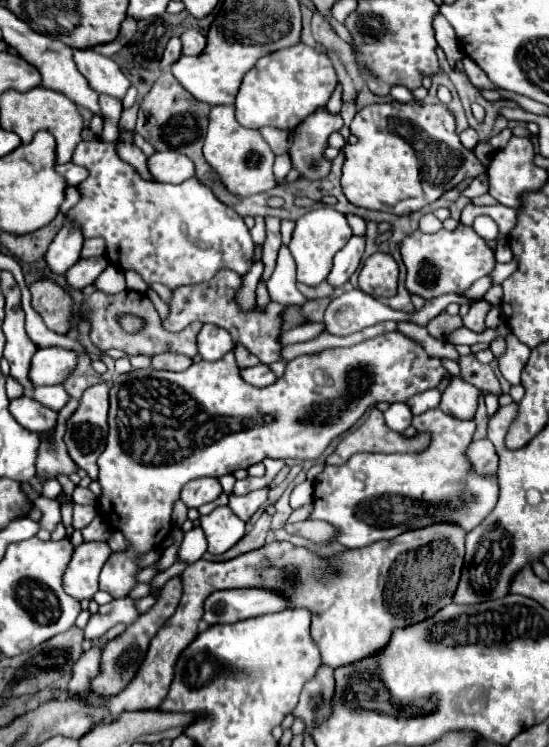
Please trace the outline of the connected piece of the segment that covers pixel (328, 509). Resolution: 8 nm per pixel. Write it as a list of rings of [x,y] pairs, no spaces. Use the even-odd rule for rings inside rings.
[[[440,408],[428,410],[414,420],[416,432],[430,434],[430,446],[416,454],[354,454],[342,466],[326,466],[314,480],[314,512],[310,518],[326,520],[338,528],[338,542],[346,548],[364,548],[378,540],[392,540],[408,530],[426,528],[430,524],[448,522],[470,532],[496,506],[498,480],[496,474],[478,476],[472,472],[466,458],[466,448],[472,442],[474,422],[444,416]]]

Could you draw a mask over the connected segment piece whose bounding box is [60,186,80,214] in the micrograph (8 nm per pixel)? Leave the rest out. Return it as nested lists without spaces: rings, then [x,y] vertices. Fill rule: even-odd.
[[[68,186],[68,188],[66,188],[66,200],[64,200],[64,204],[62,204],[60,210],[66,214],[70,208],[74,208],[74,206],[78,204],[78,200],[80,200],[78,188],[76,188],[76,186]]]

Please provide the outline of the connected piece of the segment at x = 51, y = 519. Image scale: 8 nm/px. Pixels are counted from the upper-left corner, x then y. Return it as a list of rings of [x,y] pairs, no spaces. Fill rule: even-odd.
[[[42,495],[33,503],[42,512],[39,525],[52,533],[56,525],[62,521],[60,505],[55,499],[49,499]]]

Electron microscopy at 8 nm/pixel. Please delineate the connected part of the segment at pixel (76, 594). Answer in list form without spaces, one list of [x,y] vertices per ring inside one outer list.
[[[82,542],[74,548],[72,560],[62,576],[64,592],[76,600],[92,600],[98,592],[98,574],[112,554],[106,542]]]

